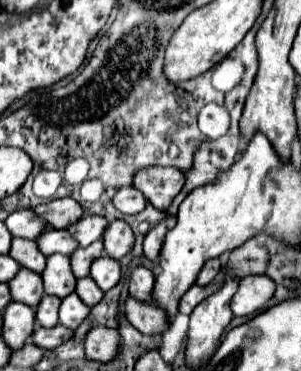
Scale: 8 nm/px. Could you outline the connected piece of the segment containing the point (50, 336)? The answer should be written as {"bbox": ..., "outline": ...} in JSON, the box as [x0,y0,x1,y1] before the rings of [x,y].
{"bbox":[32,324,72,350],"outline":[[[56,324],[54,328],[36,328],[32,334],[32,342],[38,348],[44,350],[54,350],[56,346],[60,346],[62,342],[66,342],[72,336],[72,330],[64,328],[62,324]]]}

